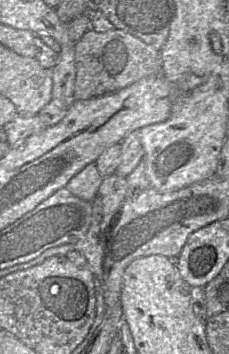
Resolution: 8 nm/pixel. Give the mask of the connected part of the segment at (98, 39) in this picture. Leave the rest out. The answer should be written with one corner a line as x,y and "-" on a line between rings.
115,28
103,33
93,30
85,32
75,43
75,64
74,101
99,97
125,88
144,77
162,74
159,50

